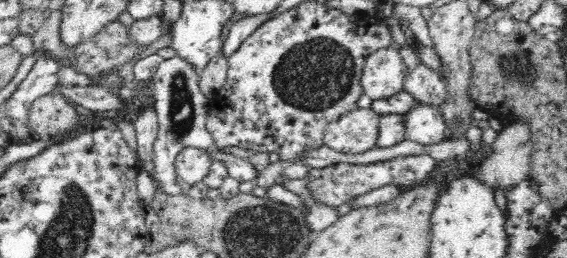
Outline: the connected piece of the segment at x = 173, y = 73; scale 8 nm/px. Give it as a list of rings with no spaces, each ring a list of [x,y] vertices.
[[[179,56],[163,60],[152,76],[152,81],[155,85],[152,103],[158,115],[158,131],[153,143],[153,172],[150,175],[156,190],[175,196],[185,192],[185,186],[177,179],[174,167],[177,154],[184,147],[198,147],[213,153],[221,149],[216,147],[207,129],[208,97],[200,89],[199,73],[191,68],[189,62]]]

